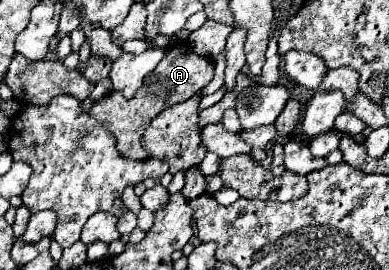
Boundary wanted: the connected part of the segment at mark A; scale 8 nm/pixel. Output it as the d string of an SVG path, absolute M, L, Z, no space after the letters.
M172 45L166 49L166 53L164 53L162 61L156 65L156 69L146 75L146 81L144 81L142 89L136 93L136 97L124 99L118 93L110 93L104 99L100 99L98 103L94 103L88 113L96 121L100 121L106 131L110 131L114 135L118 153L126 155L128 159L144 159L146 151L140 145L140 137L142 137L144 129L148 127L148 123L152 121L152 117L156 117L162 109L182 103L182 101L190 99L192 95L196 95L202 87L206 87L212 81L212 77L214 77L214 61L212 59L196 55L188 45Z

